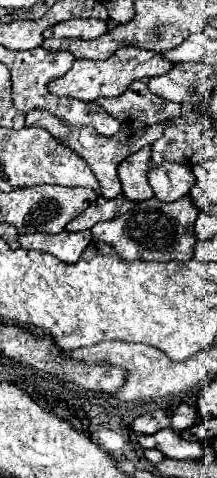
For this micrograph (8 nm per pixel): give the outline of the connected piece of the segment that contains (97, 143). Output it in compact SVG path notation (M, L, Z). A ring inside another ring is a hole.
M32 110L32 112L26 114L26 126L38 126L38 128L48 130L56 140L66 142L76 154L80 154L80 156L88 162L88 166L92 168L94 176L96 176L98 182L100 182L100 194L106 196L106 198L116 198L116 196L120 194L120 180L118 180L118 176L116 176L118 164L120 164L126 156L130 156L130 154L134 154L136 150L140 150L142 146L154 144L154 142L164 134L164 128L166 128L168 124L172 124L172 120L170 120L170 122L164 122L164 124L156 124L156 126L146 126L146 128L122 128L116 136L100 136L100 134L98 134L96 130L92 130L92 128L74 128L74 130L70 130L70 128L64 124L64 120L52 116L50 112L44 112L44 110Z

